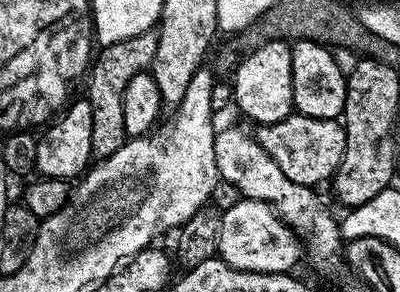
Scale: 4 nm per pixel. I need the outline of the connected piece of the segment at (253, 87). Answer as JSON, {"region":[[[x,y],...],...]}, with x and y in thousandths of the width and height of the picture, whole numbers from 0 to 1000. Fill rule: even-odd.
{"region":[[[678,137],[618,182],[588,223],[585,356],[625,408],[633,428],[705,418],[733,394],[730,363],[730,151],[715,137]]]}

